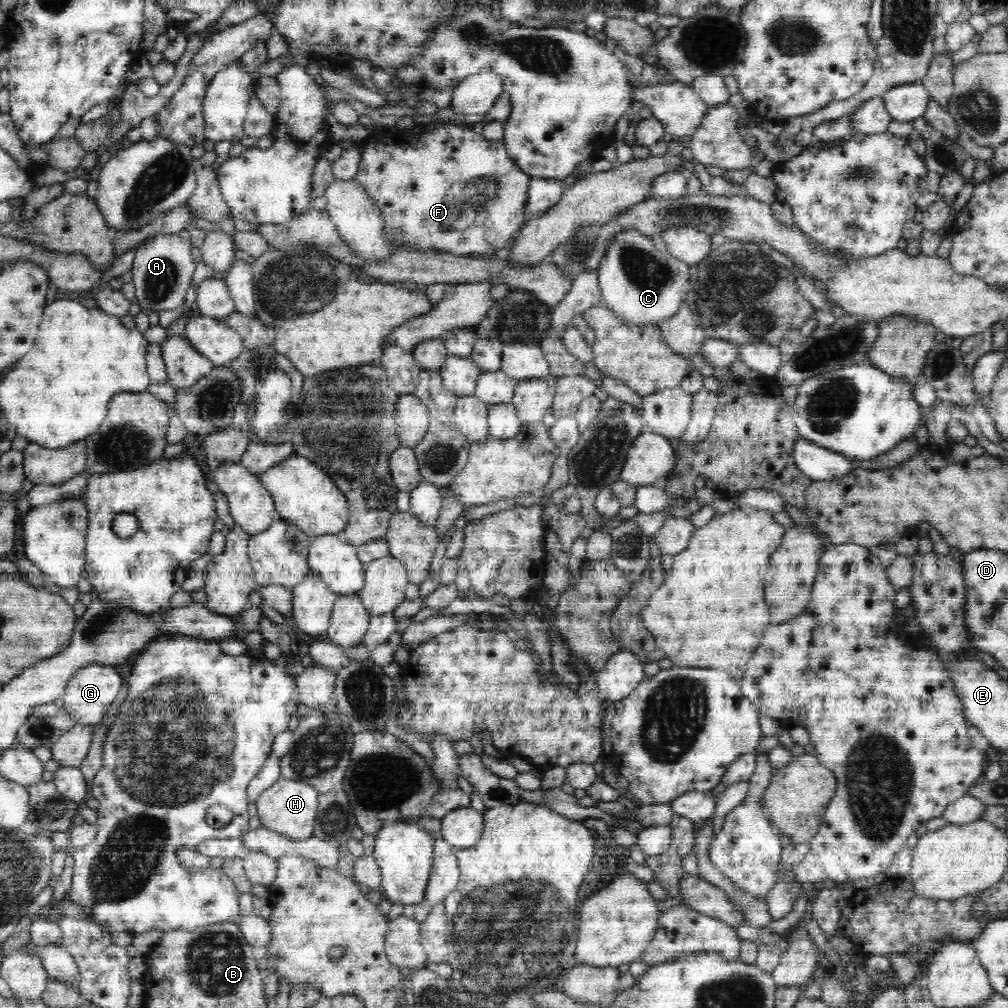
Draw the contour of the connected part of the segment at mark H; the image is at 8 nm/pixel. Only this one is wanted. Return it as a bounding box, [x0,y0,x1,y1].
[257,778,320,840]

